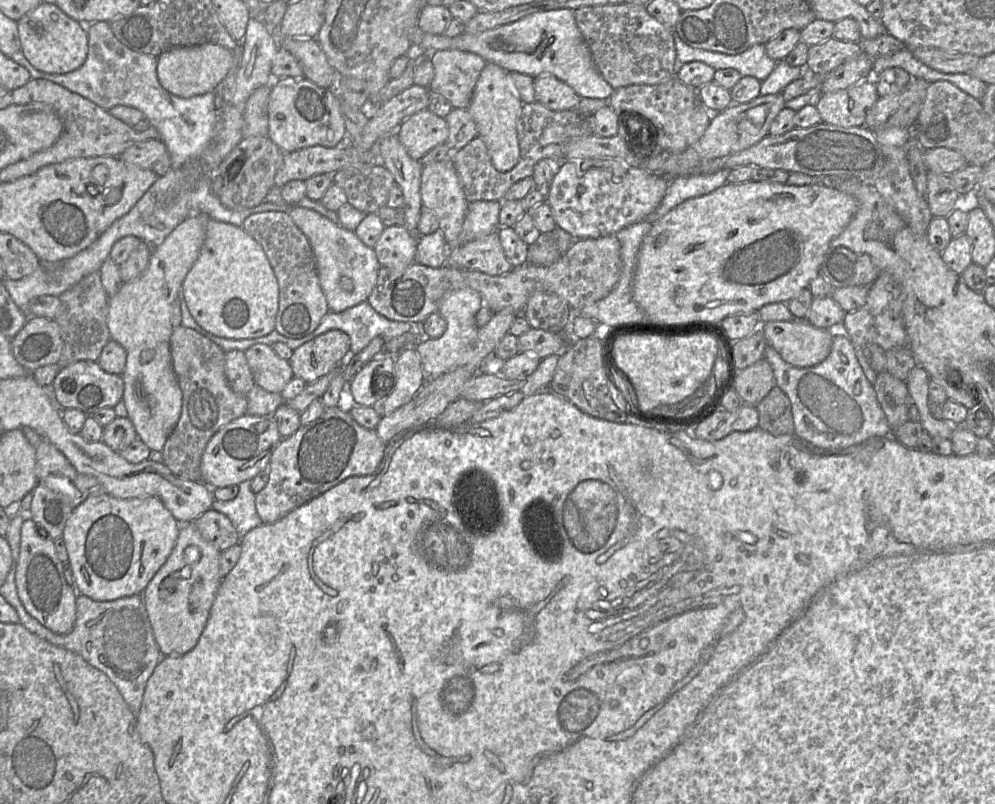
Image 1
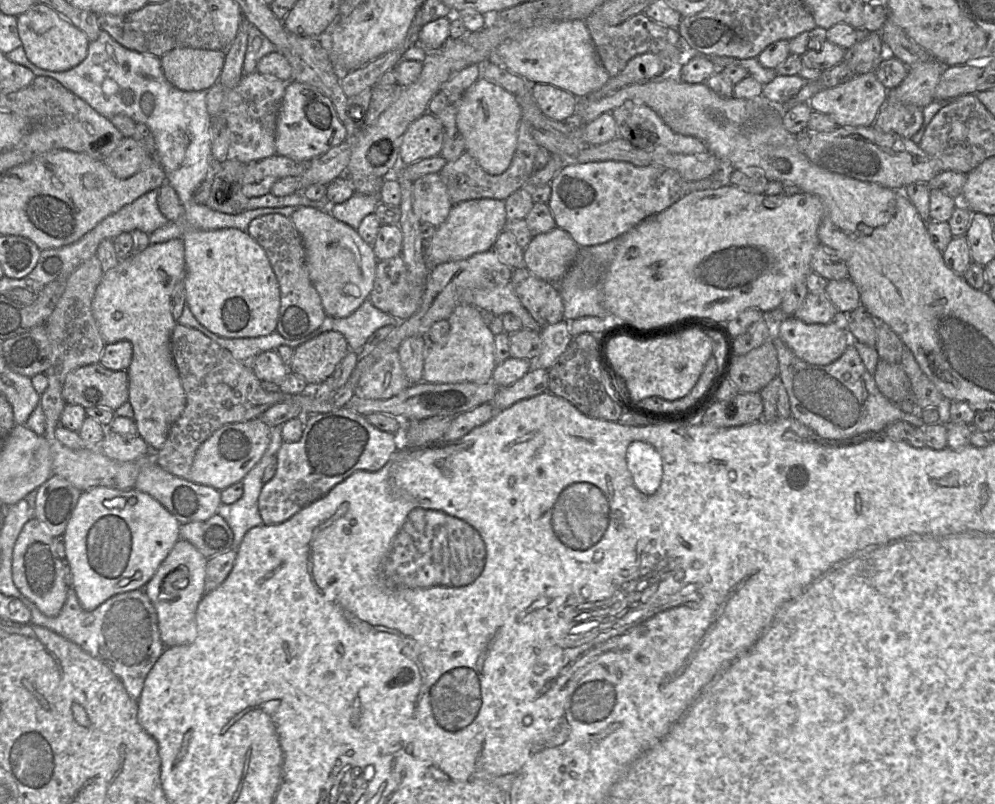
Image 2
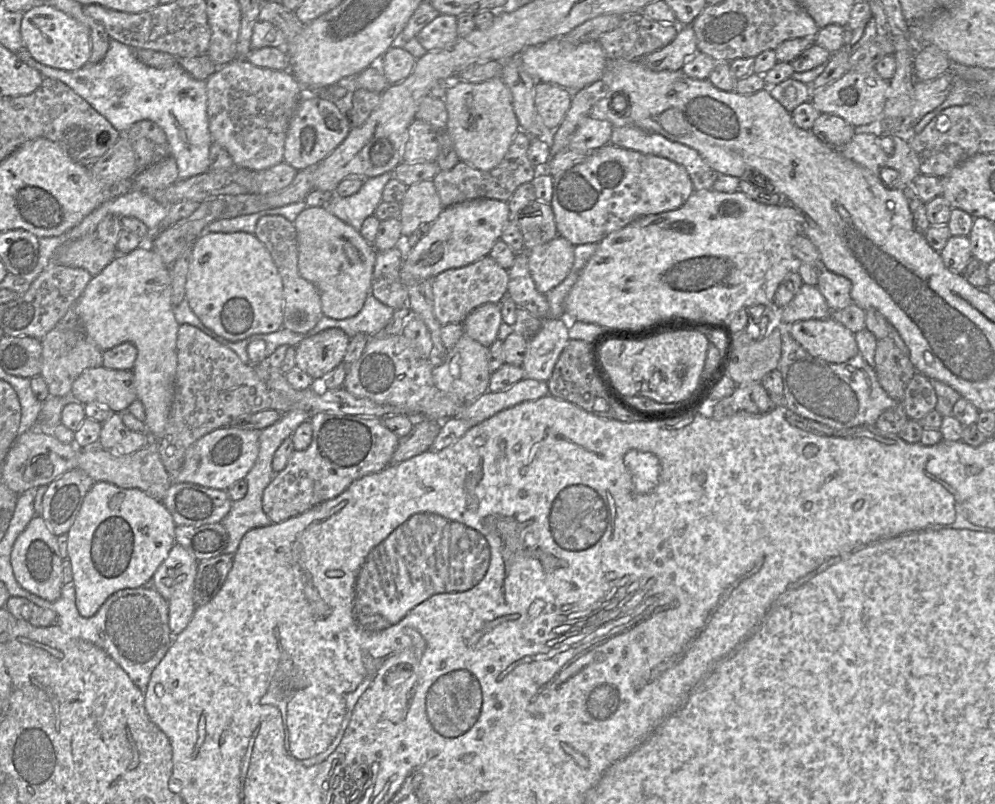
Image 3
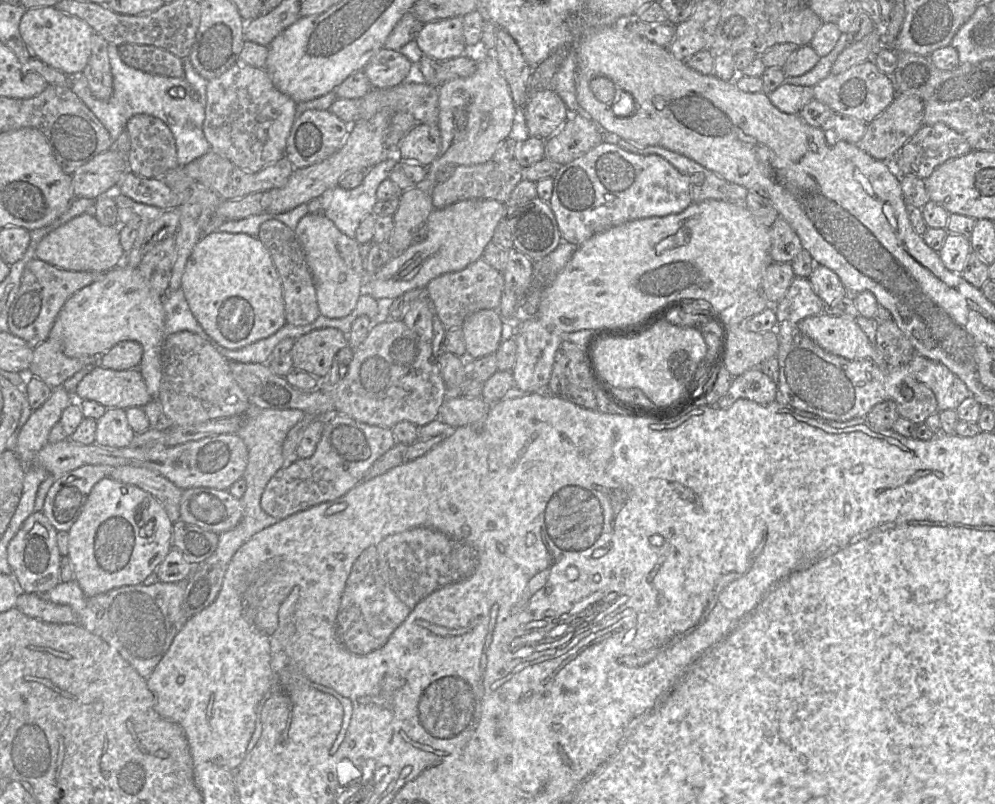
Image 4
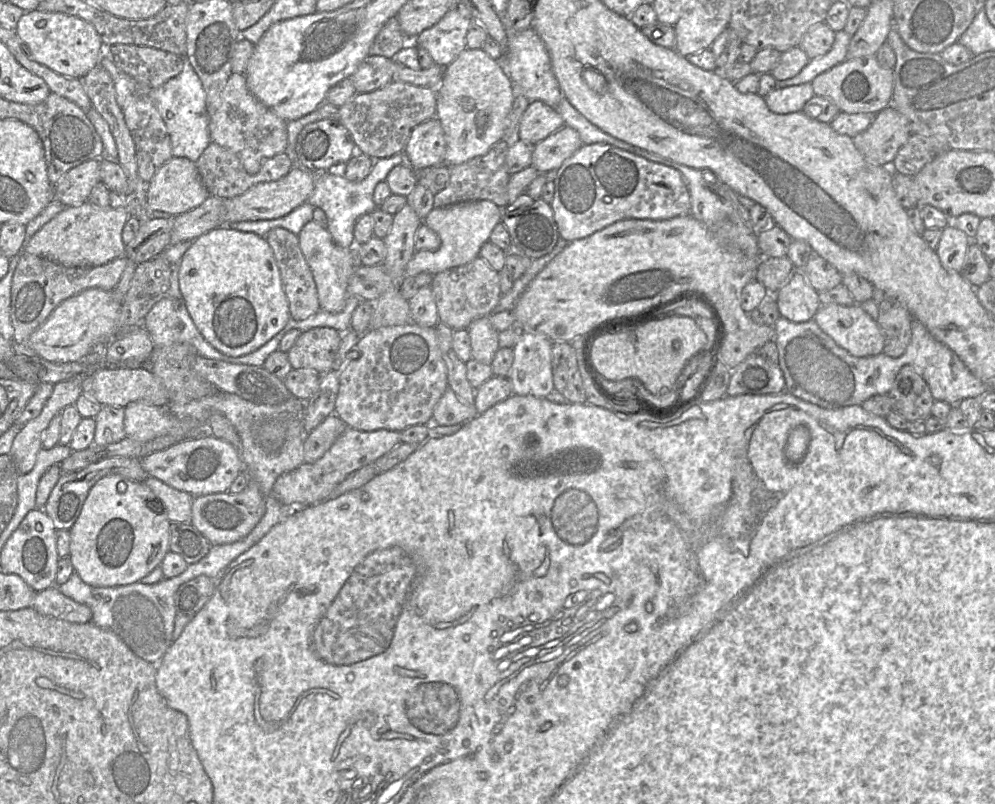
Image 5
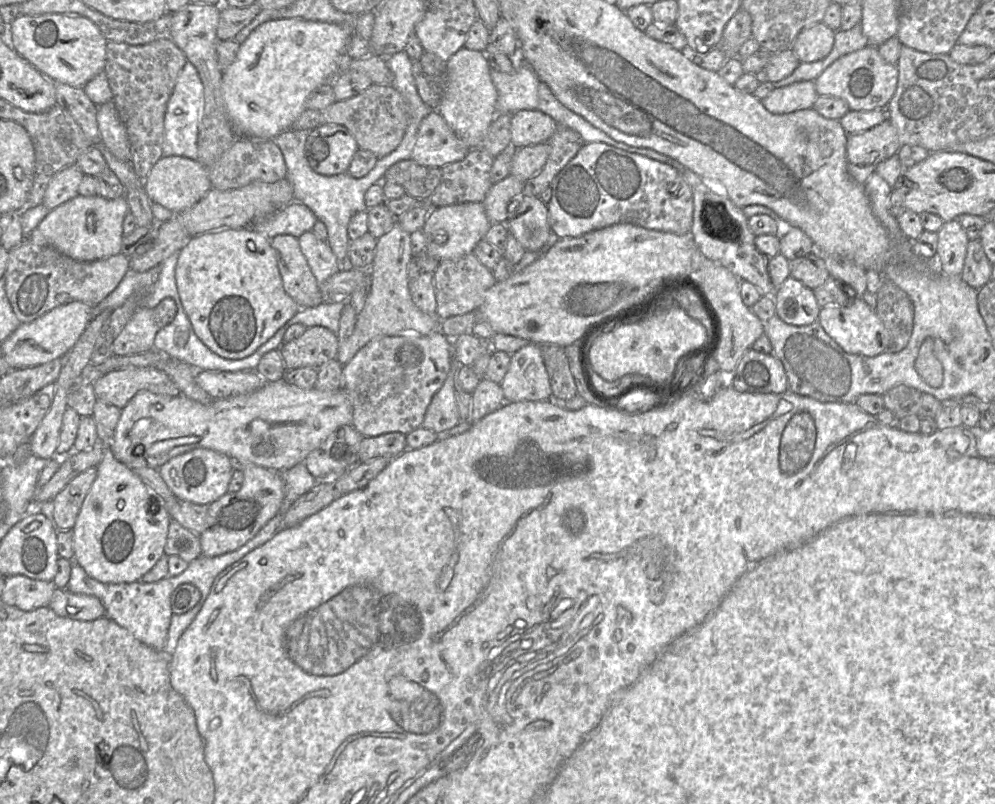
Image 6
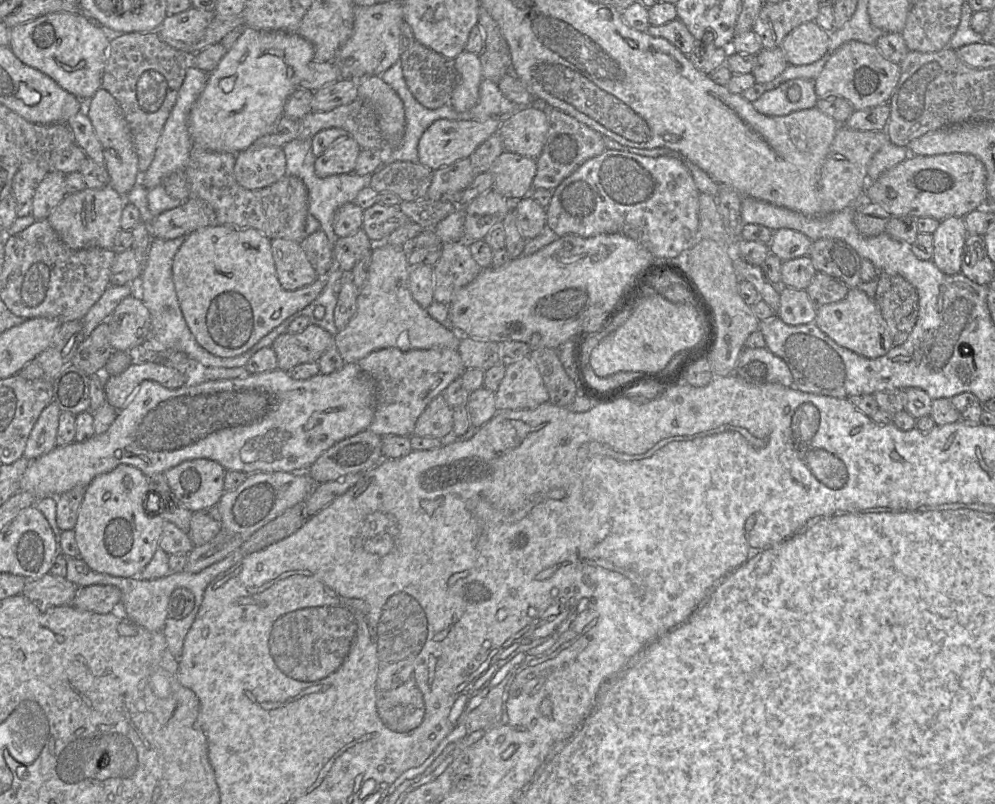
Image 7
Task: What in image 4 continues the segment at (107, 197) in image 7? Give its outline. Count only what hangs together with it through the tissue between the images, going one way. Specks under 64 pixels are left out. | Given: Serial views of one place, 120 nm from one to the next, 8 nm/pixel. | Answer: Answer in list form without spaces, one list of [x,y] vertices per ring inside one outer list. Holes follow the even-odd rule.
[[[91,211],[83,213],[44,236],[37,245],[36,258],[64,270],[104,273],[121,264],[126,254],[120,244],[119,227],[102,225]]]

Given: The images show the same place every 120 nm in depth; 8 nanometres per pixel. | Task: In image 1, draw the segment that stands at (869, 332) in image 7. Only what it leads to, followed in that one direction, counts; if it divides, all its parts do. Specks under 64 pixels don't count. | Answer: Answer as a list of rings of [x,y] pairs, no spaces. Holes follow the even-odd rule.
[[[806,320],[772,321],[761,324],[767,345],[774,348],[788,364],[797,368],[818,365],[829,355],[833,333]]]

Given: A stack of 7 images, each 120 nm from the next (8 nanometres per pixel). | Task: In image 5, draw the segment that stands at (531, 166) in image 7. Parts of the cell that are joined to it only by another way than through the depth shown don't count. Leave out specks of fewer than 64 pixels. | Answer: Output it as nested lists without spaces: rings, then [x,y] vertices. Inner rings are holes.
[[[564,125],[533,146],[531,166],[539,173],[555,173],[582,145],[578,132]]]

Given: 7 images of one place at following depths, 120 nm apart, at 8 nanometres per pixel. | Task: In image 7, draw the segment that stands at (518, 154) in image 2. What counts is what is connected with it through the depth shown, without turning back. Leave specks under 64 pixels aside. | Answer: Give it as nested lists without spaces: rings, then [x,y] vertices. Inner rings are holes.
[[[463,158],[433,171],[433,178],[427,198],[438,201],[448,192],[458,192],[467,188],[476,176],[469,158]]]

